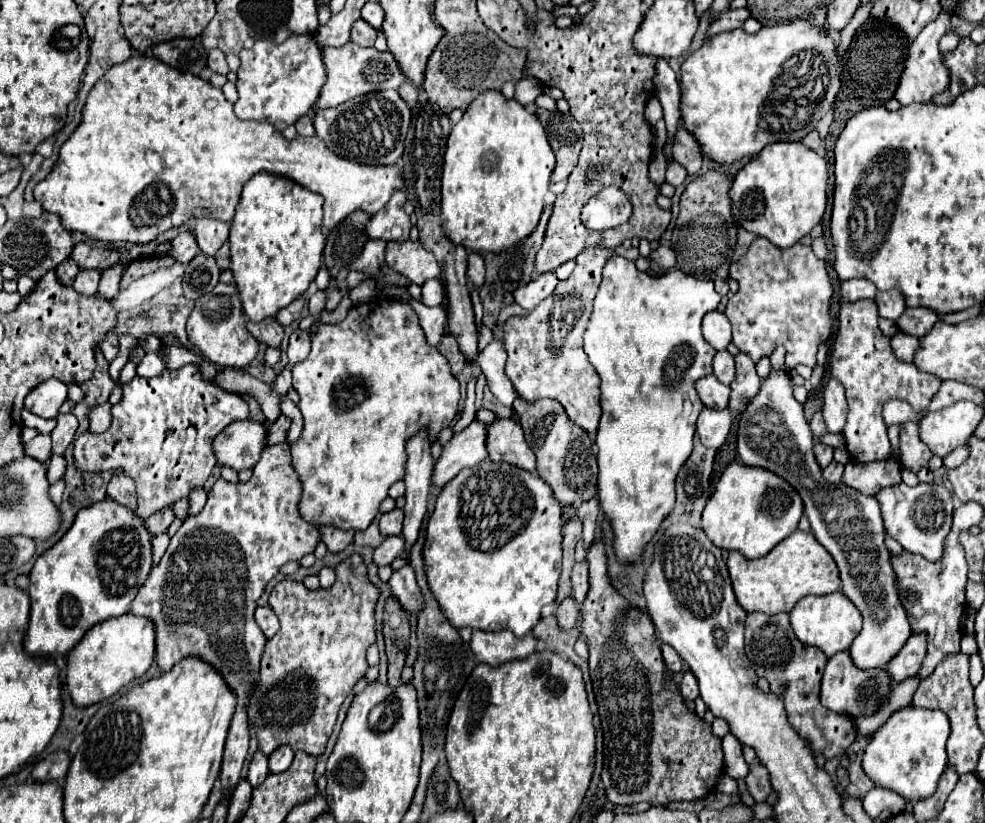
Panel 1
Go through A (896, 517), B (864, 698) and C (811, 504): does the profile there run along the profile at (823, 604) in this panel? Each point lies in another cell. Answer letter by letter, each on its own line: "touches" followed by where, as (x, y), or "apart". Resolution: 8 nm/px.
A: apart
B: touches (837, 653)
C: touches (859, 613)

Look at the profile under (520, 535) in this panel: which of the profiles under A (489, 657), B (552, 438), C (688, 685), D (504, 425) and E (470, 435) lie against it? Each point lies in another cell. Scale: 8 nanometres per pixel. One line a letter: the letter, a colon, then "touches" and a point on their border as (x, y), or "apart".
A: touches (502, 630)
B: touches (550, 488)
C: apart
D: touches (512, 465)
E: touches (462, 469)

